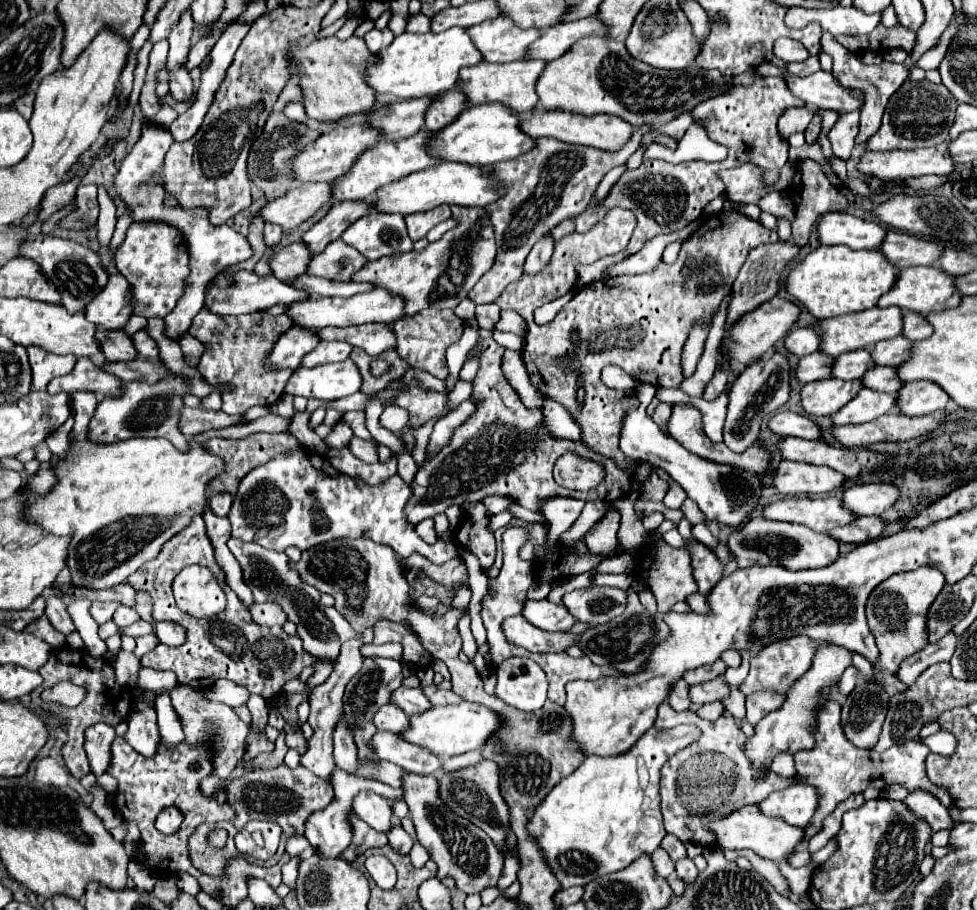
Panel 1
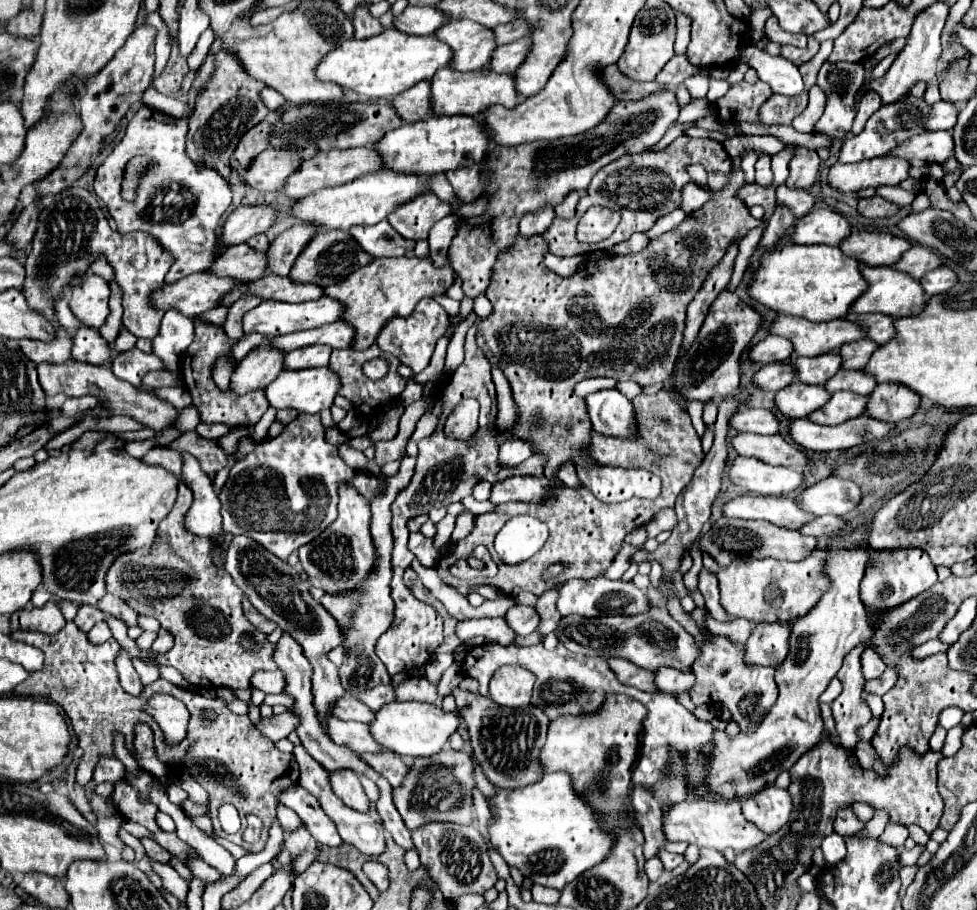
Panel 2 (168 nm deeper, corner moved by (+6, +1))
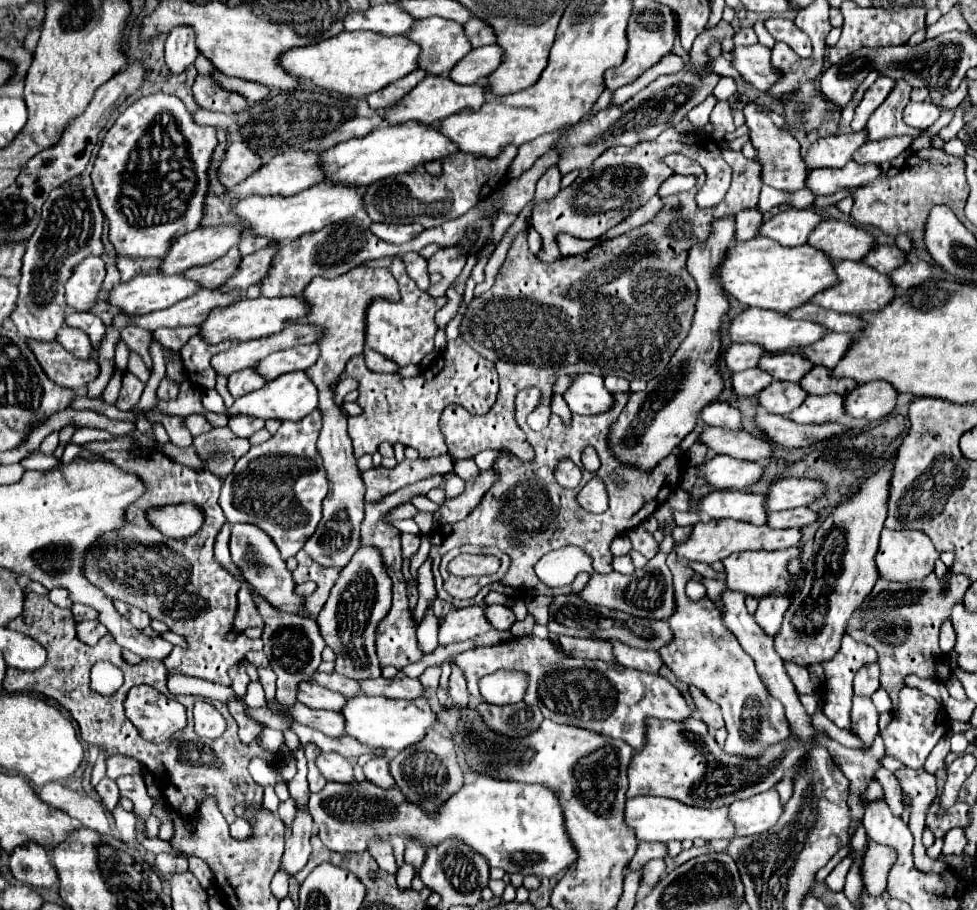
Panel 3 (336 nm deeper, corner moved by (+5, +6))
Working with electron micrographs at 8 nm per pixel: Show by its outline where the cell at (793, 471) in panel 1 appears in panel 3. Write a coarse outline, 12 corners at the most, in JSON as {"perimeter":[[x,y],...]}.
{"perimeter":[[727,455],[699,465],[715,489],[745,489],[765,465]]}

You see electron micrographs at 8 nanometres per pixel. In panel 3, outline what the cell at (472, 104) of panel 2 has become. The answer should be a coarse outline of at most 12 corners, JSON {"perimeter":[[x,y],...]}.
{"perimeter":[[427,75],[385,113],[389,123],[433,125],[463,107],[479,109],[485,85]]}

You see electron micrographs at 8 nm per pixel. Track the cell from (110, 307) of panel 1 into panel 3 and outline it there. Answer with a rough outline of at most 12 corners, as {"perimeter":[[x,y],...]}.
{"perimeter":[[83,259],[67,281],[73,311],[89,311],[101,293],[105,263]]}

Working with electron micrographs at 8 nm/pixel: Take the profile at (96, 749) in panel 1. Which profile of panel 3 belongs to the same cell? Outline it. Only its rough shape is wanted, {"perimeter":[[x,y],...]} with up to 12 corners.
{"perimeter":[[109,757],[107,777],[141,773],[143,765],[131,757]]}

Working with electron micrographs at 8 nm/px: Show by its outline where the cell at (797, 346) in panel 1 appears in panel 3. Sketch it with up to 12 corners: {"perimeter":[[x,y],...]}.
{"perimeter":[[733,343],[725,351],[731,371],[757,367],[761,345]]}

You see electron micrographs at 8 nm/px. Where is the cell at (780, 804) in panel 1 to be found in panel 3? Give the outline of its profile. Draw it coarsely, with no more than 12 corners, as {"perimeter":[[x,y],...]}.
{"perimeter":[[775,789],[729,805],[737,835],[757,835],[779,821]]}

